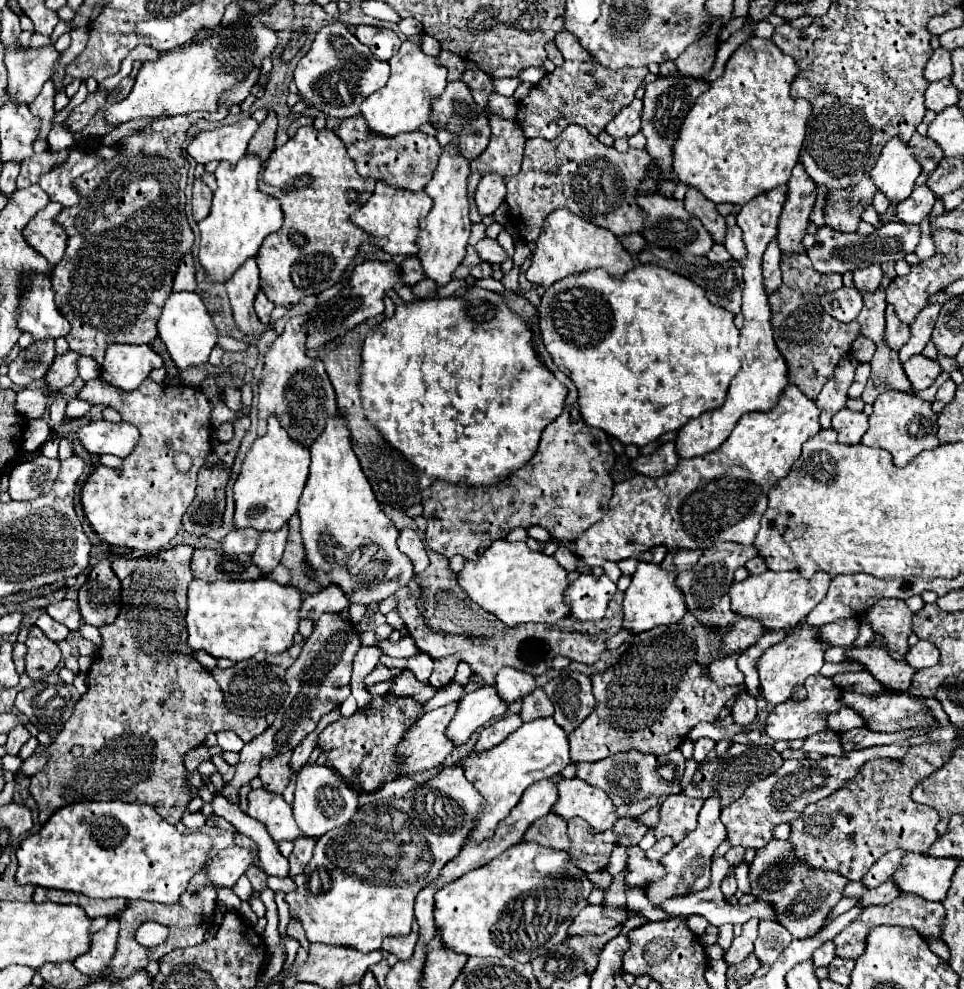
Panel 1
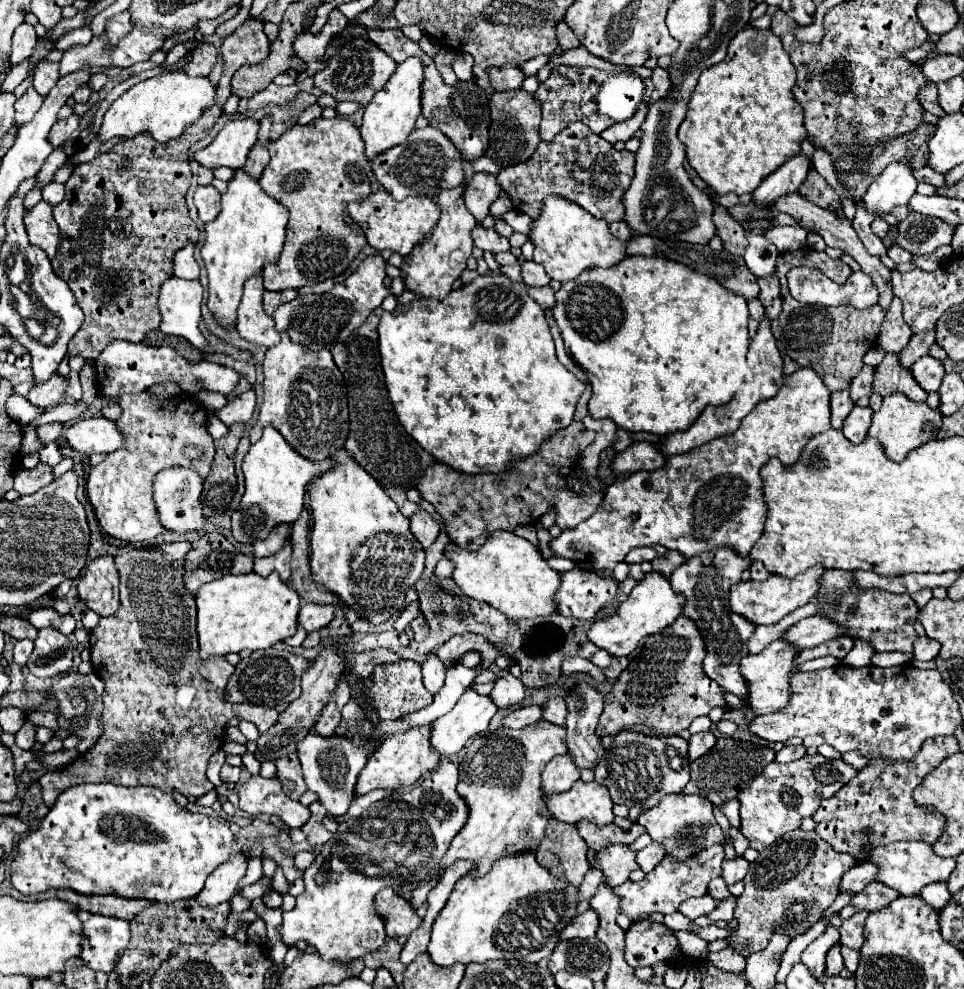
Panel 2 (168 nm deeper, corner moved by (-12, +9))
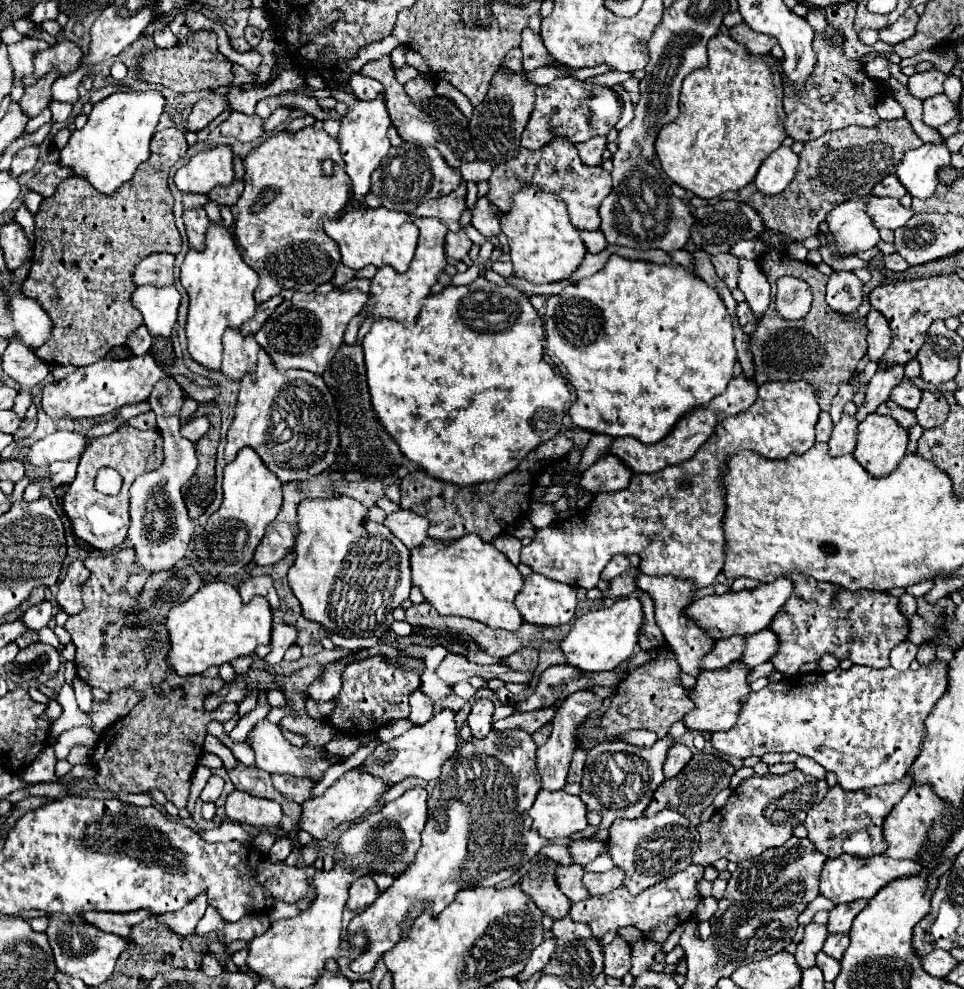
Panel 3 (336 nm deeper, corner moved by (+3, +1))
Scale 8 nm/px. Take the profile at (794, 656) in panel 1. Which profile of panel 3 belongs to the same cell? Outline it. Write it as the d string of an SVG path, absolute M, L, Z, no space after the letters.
M743 661L731 663L729 667L723 667L723 669L705 671L705 675L701 675L701 679L697 679L695 691L689 691L691 699L695 701L695 709L693 709L693 713L685 715L685 719L683 719L687 723L687 727L701 731L701 733L729 731L737 723L737 717L743 709L745 697L749 697L753 693L751 683L747 681L749 673L751 673L751 669Z

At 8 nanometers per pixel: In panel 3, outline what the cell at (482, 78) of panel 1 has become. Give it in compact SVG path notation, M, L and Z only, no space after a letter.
M513 49L513 51L503 59L503 63L501 63L499 69L509 69L509 71L513 71L513 73L523 71L523 67L521 67L521 51L519 51L519 49Z

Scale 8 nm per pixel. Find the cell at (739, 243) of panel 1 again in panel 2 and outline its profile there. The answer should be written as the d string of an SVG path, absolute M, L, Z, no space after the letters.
M748 233L748 247L744 253L744 263L756 277L768 277L776 271L776 259L778 249L764 237L764 235L752 235Z

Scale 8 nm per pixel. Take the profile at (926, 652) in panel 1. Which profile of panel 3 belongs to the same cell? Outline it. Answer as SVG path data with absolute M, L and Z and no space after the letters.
M909 639L901 641L901 643L891 651L891 665L893 665L897 671L909 669L911 661L913 661L915 655L917 655L917 649L919 649L919 645L911 643Z

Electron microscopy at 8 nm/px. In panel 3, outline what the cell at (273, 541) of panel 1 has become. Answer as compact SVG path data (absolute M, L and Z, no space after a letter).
M269 575L247 577L245 581L239 583L239 593L241 593L245 603L251 601L251 597L255 597L255 595L263 595L271 603L273 611L279 609L279 597L277 597L277 591L273 587L273 579Z

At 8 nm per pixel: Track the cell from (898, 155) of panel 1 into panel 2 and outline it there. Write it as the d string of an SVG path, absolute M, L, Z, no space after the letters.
M892 163L880 173L880 177L868 187L862 197L864 209L876 217L884 217L898 205L908 205L908 199L916 193L916 179L908 163Z

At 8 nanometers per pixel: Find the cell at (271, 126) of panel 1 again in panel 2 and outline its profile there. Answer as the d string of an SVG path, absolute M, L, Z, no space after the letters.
M256 143L248 155L248 161L244 163L242 171L248 171L248 175L252 175L252 179L260 179L264 167L268 165L270 161L270 155L268 155L268 149L260 143Z

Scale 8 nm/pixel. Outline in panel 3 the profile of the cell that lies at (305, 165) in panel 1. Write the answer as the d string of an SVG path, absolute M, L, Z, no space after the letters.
M305 127L301 131L289 133L281 131L267 137L257 149L253 149L245 159L245 191L233 207L235 217L235 237L239 247L245 249L247 263L259 273L259 285L255 291L257 303L281 295L285 299L295 293L311 293L321 283L327 283L337 263L341 261L339 245L325 233L323 219L337 217L349 203L351 183L345 173L345 163L341 157L339 141L333 139L325 129Z

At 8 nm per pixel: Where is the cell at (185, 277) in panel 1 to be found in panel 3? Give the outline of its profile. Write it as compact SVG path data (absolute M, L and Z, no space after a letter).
M153 253L145 257L133 271L135 285L155 285L155 287L173 285L175 281L173 261L175 255L171 253Z

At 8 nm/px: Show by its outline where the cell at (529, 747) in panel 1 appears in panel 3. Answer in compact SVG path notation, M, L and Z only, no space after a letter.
M509 729L501 733L491 731L483 739L471 737L469 741L459 745L455 757L449 757L443 763L439 783L435 785L429 799L429 821L425 825L423 847L417 853L415 863L405 873L401 873L373 905L369 905L349 923L349 933L363 929L369 937L369 949L365 951L365 955L357 957L351 963L351 969L355 973L371 971L377 959L393 949L393 945L401 939L401 919L417 901L427 901L427 907L433 907L437 915L455 899L457 891L465 889L465 885L495 885L507 881L525 863L529 863L543 845L549 843L547 839L541 839L537 831L531 831L531 819L527 815L537 793L541 791L541 779L535 767L535 751L537 745L533 737L521 729Z

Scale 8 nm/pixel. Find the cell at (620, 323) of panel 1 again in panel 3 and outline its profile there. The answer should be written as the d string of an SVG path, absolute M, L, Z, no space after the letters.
M611 255L609 261L601 271L595 275L569 283L561 293L551 295L547 299L547 311L545 311L545 345L547 345L547 355L551 361L559 367L559 371L569 379L569 383L577 391L577 399L569 409L571 423L577 425L579 429L587 429L591 433L603 433L611 437L635 437L637 441L645 445L653 445L661 441L673 425L687 415L689 411L695 411L697 407L707 405L711 399L721 395L733 377L733 365L735 365L735 347L733 347L733 325L731 325L731 315L727 307L723 305L721 297L717 295L715 289L711 289L703 279L689 275L687 271L681 271L681 267L669 267L669 265L653 265L645 261L629 261L619 255Z

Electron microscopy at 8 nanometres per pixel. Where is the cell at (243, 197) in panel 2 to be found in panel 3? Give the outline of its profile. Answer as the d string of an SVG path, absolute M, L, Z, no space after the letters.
M213 221L209 223L205 233L205 249L189 249L185 255L181 265L181 283L189 293L189 317L185 325L189 353L197 363L209 369L219 369L223 331L227 327L241 327L243 321L253 317L257 307L253 291L259 283L259 275L245 263L243 255L239 253L231 227Z

